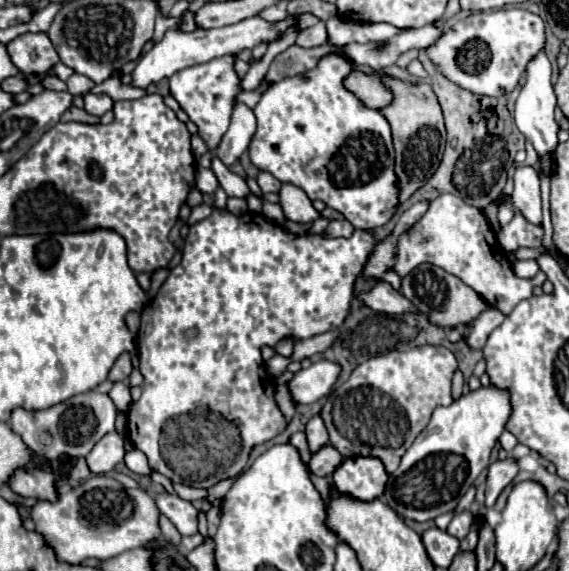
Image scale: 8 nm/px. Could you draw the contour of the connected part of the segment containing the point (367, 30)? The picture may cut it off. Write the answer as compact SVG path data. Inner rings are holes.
M332 16L326 22L328 28L328 40L332 46L348 46L352 42L382 42L388 40L392 36L396 36L398 32L402 32L400 28L394 28L392 24L362 24L362 22L352 22L352 20L342 20L342 16Z

